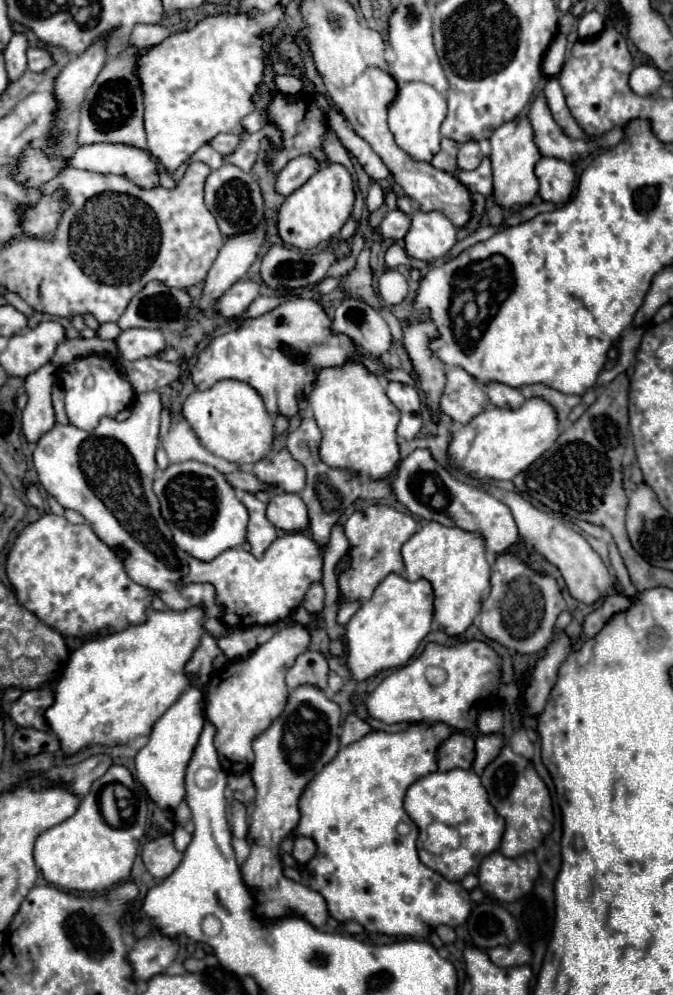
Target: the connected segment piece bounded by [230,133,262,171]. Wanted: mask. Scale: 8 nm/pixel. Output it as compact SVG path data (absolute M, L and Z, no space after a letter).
M244 133L240 147L234 151L234 155L230 155L230 157L238 157L238 167L242 171L252 169L252 165L256 161L256 155L258 155L258 149L260 149L260 139L262 139L260 133L254 133L254 135Z

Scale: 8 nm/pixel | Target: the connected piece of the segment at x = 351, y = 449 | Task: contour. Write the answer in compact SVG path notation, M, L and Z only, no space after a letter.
M352 355L340 367L324 367L316 373L316 381L308 393L308 407L314 413L314 419L322 431L322 445L320 445L320 459L330 467L344 467L348 471L364 473L372 479L386 477L400 461L398 443L396 443L396 425L400 419L400 411L388 399L384 383L370 373L356 355Z

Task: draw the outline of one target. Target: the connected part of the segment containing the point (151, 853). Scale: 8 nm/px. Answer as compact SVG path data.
M164 835L164 837L158 837L154 841L146 841L142 845L142 859L146 863L148 873L154 879L162 881L168 875L172 875L174 869L180 865L182 853L174 849L172 835Z

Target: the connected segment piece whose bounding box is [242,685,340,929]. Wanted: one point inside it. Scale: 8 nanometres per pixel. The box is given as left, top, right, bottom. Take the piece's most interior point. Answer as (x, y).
(304, 738)

